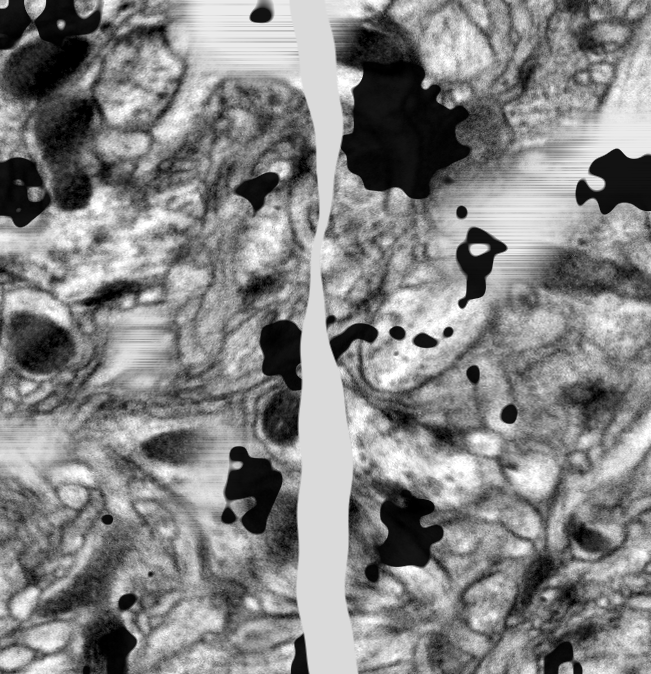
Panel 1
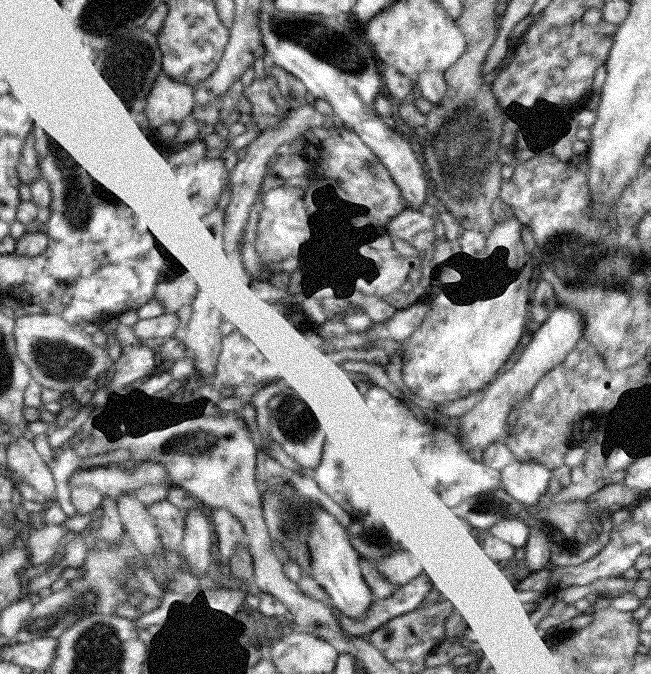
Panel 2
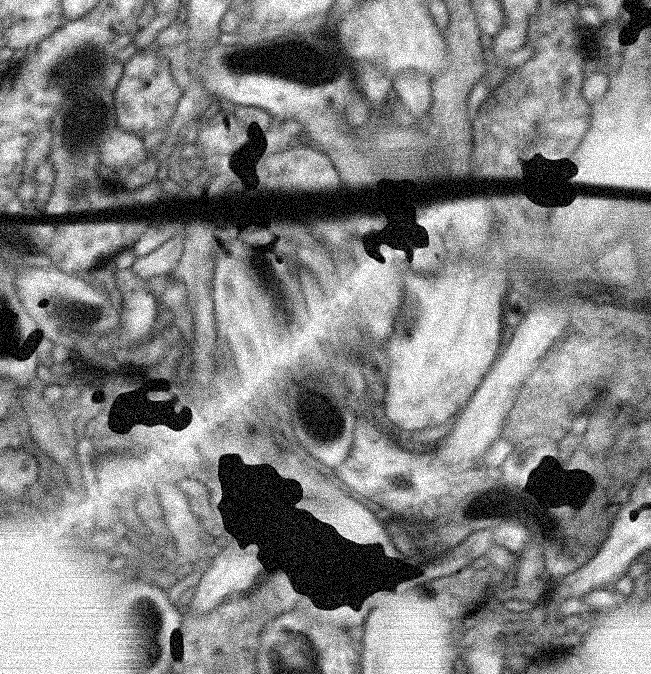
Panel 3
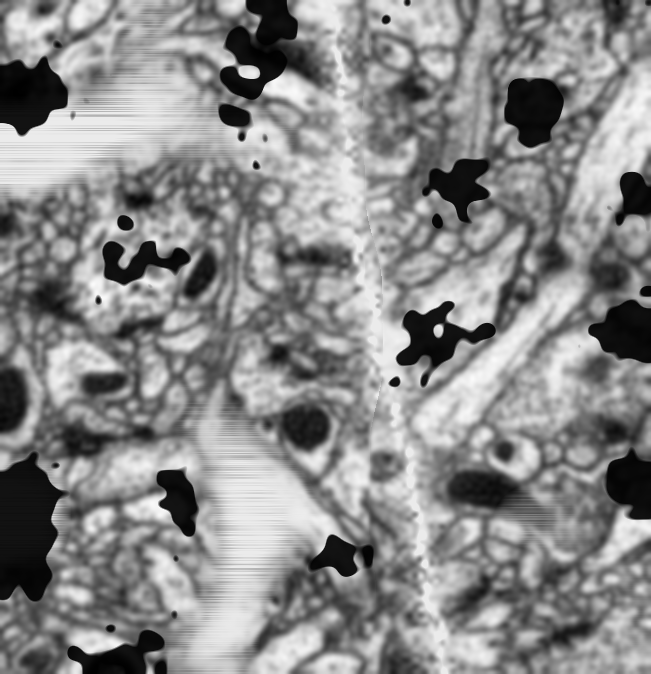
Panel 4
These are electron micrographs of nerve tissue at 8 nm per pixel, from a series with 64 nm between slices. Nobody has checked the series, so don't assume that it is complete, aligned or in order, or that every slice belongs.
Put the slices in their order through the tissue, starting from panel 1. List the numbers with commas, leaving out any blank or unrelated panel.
1, 2, 3, 4

